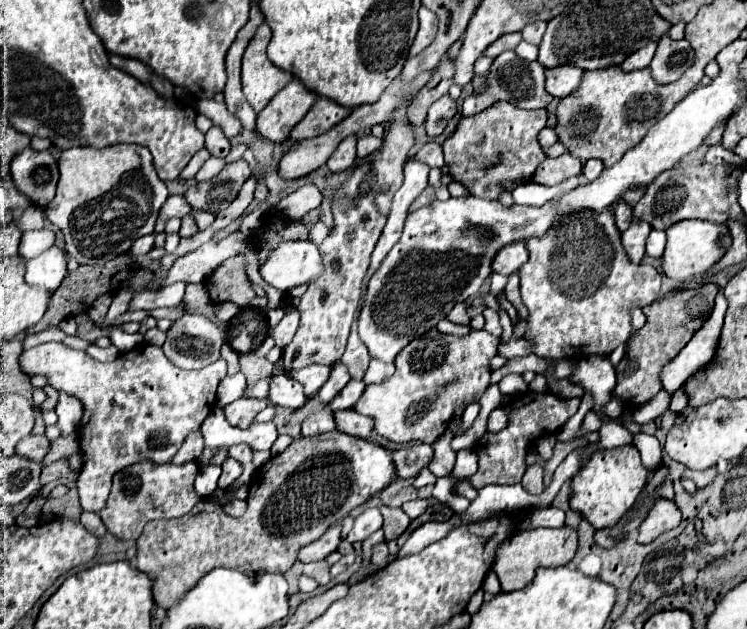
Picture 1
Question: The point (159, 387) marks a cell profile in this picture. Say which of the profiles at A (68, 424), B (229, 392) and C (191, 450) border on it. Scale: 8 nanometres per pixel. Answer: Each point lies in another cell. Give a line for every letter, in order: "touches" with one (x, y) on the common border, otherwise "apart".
A: touches (80, 403)
B: touches (216, 390)
C: touches (183, 443)

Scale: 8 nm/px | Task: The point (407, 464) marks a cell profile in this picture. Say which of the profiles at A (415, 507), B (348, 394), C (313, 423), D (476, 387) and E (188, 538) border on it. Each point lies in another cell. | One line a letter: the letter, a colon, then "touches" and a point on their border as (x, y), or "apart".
A: apart
B: apart
C: apart
D: touches (417, 442)
E: touches (393, 464)

